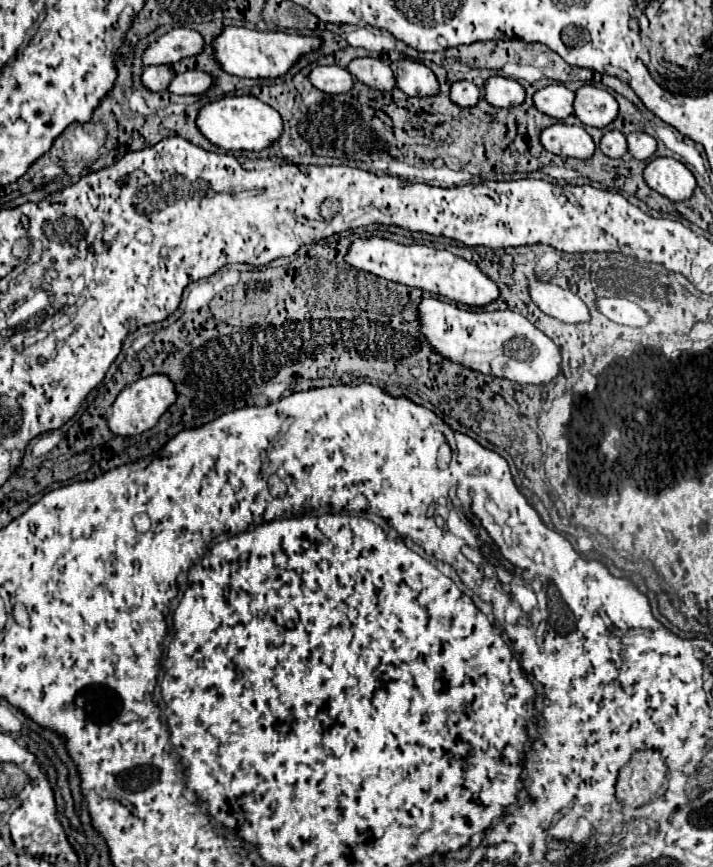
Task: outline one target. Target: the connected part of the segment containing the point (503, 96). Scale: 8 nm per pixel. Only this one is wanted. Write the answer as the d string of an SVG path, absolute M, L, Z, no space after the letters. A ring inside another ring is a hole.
M489 77L483 87L483 99L493 107L515 107L525 99L525 89L507 77Z

